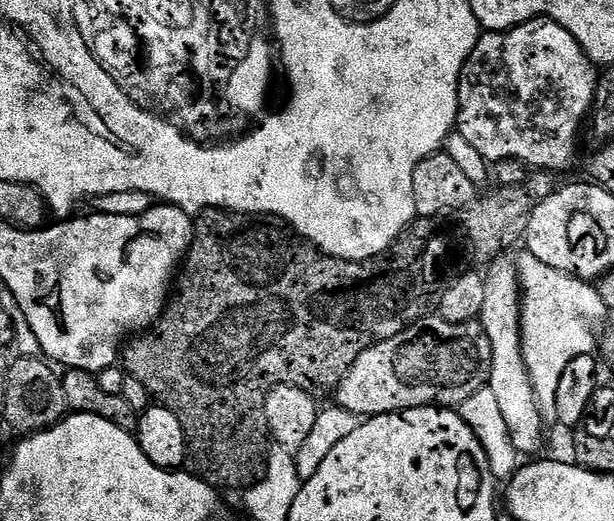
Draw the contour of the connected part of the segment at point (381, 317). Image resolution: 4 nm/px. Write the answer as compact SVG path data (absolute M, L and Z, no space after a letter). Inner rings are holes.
M548 171L529 172L528 178L516 187L496 187L485 195L477 196L474 207L453 209L439 213L437 217L417 216L412 224L406 226L398 235L398 239L389 249L374 254L366 261L347 261L335 257L329 253L323 253L320 248L300 236L287 221L280 217L269 217L266 213L237 213L230 209L205 208L195 218L192 227L192 245L188 249L188 255L182 262L182 268L174 281L168 303L164 307L164 313L160 320L150 329L143 330L139 335L133 336L122 349L122 368L127 376L138 379L142 387L146 387L149 398L153 402L165 405L174 415L178 415L178 423L182 423L182 431L186 435L186 447L188 459L187 472L193 477L200 477L206 484L217 490L239 489L252 485L261 476L265 468L266 454L270 449L270 434L268 424L264 418L264 397L275 385L297 385L299 389L317 391L316 389L335 390L342 378L348 374L348 368L356 362L358 355L366 351L379 341L390 339L398 335L406 327L410 327L415 321L429 316L439 306L442 295L447 291L448 284L461 271L471 270L480 264L487 267L493 261L497 261L511 245L516 245L525 240L530 223L530 215L550 195L556 192L558 181Z

